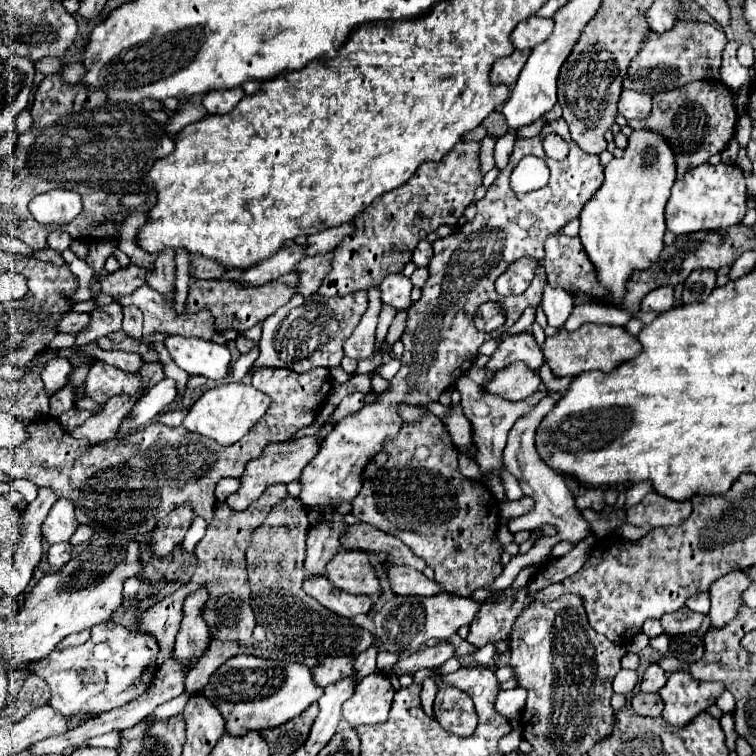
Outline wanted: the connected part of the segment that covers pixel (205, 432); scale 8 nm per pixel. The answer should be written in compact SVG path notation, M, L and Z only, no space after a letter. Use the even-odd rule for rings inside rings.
M228 382L228 384L206 390L190 408L182 426L188 428L190 432L196 432L200 436L220 442L220 446L232 446L264 416L270 402L272 400L268 398L268 394L256 390L254 386L248 386L242 382L238 382L238 384Z

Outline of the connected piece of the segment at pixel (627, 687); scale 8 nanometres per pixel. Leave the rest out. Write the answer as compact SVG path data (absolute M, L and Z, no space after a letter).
M620 670L612 682L612 688L614 692L620 692L620 694L630 694L638 684L638 674L632 672L632 670Z

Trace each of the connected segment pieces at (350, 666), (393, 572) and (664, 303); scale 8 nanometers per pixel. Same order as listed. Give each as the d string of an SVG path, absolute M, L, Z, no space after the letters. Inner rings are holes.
M328 656L322 664L314 670L314 678L318 686L328 686L340 678L346 678L354 672L354 658L352 656Z
M392 564L388 570L388 578L392 590L400 596L432 596L440 590L440 586L436 586L436 580L426 578L422 572L410 566Z
M660 286L652 292L648 292L640 304L640 312L648 312L648 310L656 310L656 312L666 312L672 308L674 304L674 296L672 296L674 288L672 286Z

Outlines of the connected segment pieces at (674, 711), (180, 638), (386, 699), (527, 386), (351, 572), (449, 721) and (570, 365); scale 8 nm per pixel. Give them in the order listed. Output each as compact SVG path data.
M678 670L670 674L668 682L660 688L664 700L662 718L672 726L686 726L696 714L704 712L724 692L720 682L696 682L692 674Z
M200 586L196 594L190 594L184 600L184 618L174 644L174 656L180 660L198 658L208 648L210 636L208 636L208 626L202 618L206 600L208 592L204 590L204 586Z
M372 672L364 680L358 682L356 692L352 698L344 702L344 718L350 726L362 724L382 724L388 720L388 710L392 708L394 688L390 680L380 674Z
M516 362L516 364L510 364L508 368L496 372L484 388L488 388L490 394L494 394L494 396L502 396L504 400L518 402L518 400L524 400L526 396L534 394L536 390L540 390L542 380L524 362Z
M340 550L328 564L326 576L330 582L350 594L366 594L372 598L382 596L376 568L370 564L368 554L360 550Z
M438 676L432 678L438 686L434 714L440 726L456 736L472 736L478 726L478 714L472 698L466 692L440 682Z
M586 324L580 326L574 332L560 330L554 338L546 338L544 342L544 356L548 358L548 364L556 376L578 376L588 370L602 370L612 372L618 364L624 364L626 360L636 358L640 354L642 346L636 336L626 332L622 326L610 326L610 324Z

